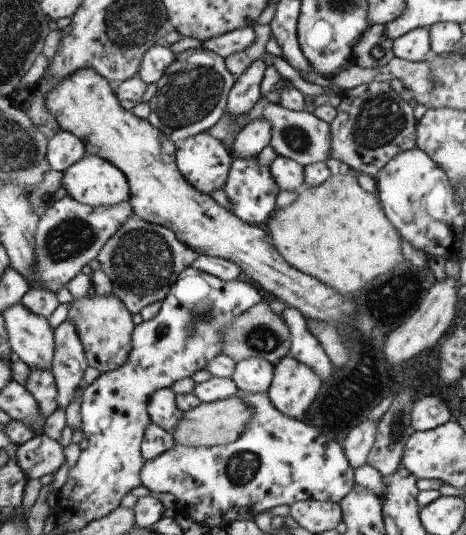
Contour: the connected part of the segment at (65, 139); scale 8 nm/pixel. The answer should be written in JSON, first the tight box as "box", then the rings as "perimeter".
{"box":[48,130,85,173],"perimeter":[[[61,130],[48,144],[48,159],[54,170],[64,173],[85,155],[85,143],[75,134]]]}

